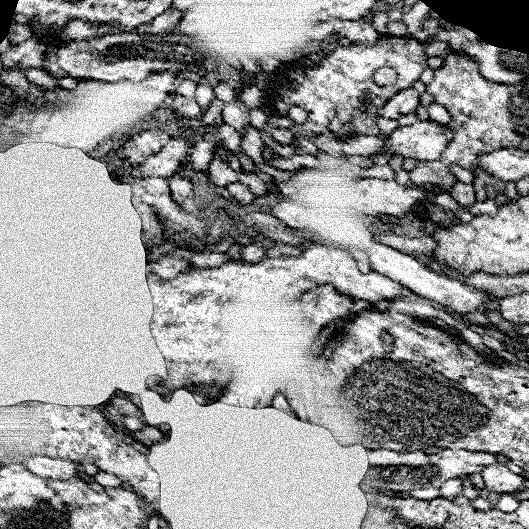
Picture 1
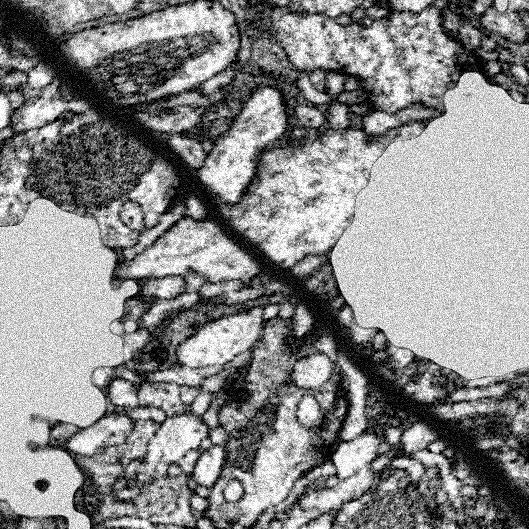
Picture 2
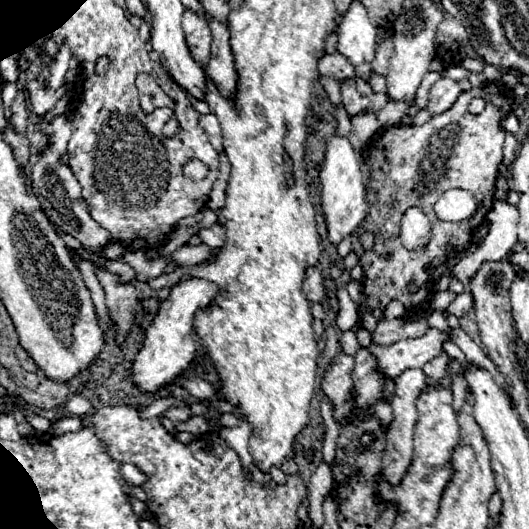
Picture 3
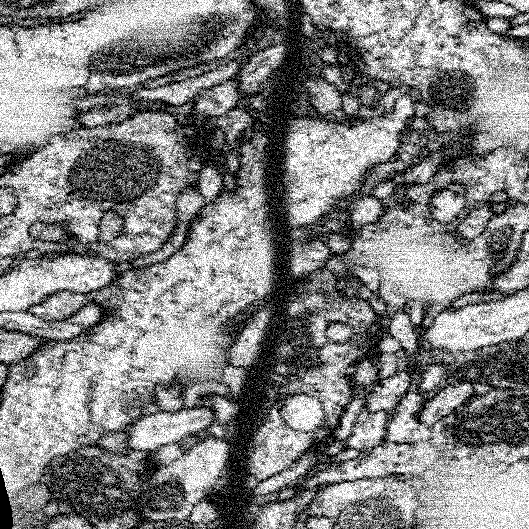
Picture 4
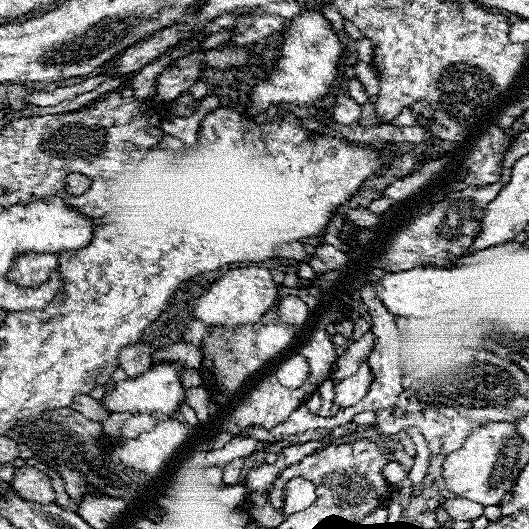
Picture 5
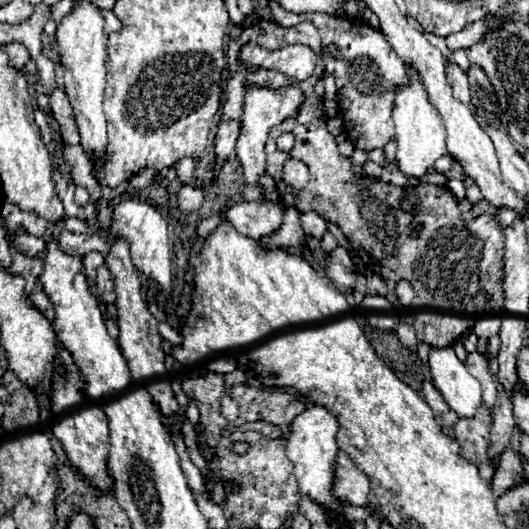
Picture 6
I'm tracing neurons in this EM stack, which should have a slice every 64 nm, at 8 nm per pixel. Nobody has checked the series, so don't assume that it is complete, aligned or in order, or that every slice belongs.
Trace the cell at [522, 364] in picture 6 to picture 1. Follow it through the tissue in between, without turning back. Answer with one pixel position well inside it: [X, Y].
[405, 100]

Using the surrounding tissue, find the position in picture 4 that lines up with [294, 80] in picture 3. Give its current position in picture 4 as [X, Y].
[157, 362]

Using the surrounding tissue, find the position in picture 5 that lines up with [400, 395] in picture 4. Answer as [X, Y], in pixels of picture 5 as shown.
[376, 354]

